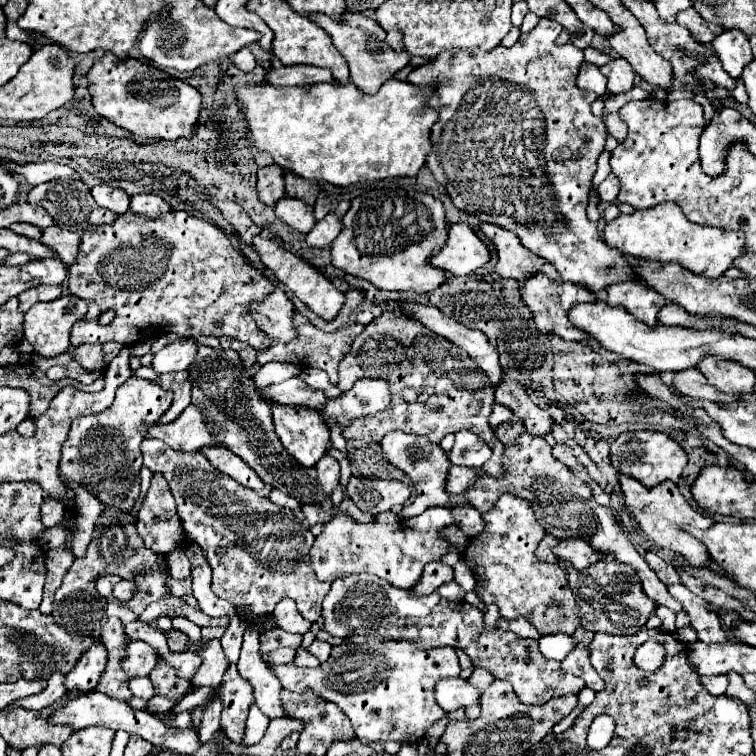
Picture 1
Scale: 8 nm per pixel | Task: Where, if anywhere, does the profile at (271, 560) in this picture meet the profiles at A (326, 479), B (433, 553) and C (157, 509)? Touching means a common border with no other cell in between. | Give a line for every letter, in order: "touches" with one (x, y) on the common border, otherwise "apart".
A: apart
B: touches (312, 567)
C: touches (175, 502)

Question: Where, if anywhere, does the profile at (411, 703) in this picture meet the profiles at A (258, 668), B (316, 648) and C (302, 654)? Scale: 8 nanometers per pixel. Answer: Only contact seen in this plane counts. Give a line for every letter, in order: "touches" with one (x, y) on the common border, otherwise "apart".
A: touches (276, 677)
B: touches (329, 656)
C: touches (306, 666)

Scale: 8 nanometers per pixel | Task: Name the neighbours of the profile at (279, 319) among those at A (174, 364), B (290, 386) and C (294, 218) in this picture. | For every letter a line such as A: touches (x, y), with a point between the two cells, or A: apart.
A: apart
B: apart
C: apart

